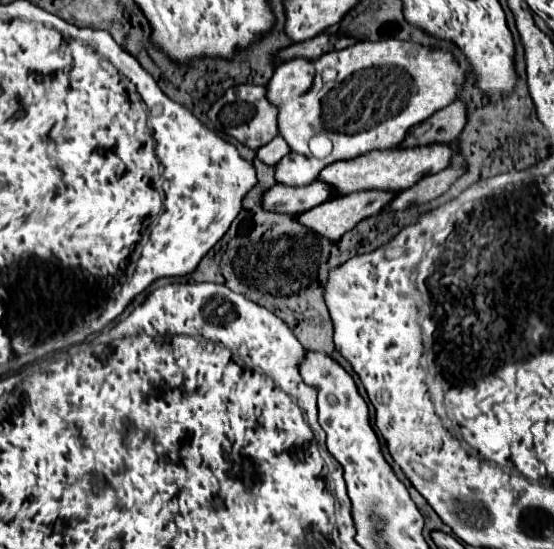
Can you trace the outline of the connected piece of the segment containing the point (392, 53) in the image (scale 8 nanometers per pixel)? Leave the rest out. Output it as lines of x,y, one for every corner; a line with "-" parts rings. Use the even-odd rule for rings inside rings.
387,39
387,41
361,41
355,43
347,49
341,51
329,51
321,55
315,61
307,59
293,59
287,63
279,63
273,77
267,81
265,97
273,107
277,107
277,123
279,123
279,135
289,143
289,161
291,163
291,177
297,179
317,179
319,171
313,177
315,167
311,165
309,159
309,139
325,133
333,141
333,151
327,159
321,161
321,167
333,163
333,161
343,161
343,159
353,159
359,157
367,151
373,149
391,149
397,147
399,141
405,137
407,129
421,123
423,119
431,117
435,111
447,107
449,103
455,101
455,93
463,81
463,73
451,53
439,51
439,49
425,49
415,43
401,43
397,39
-
325,67
331,67
337,71
337,79
333,83
323,83
321,73

